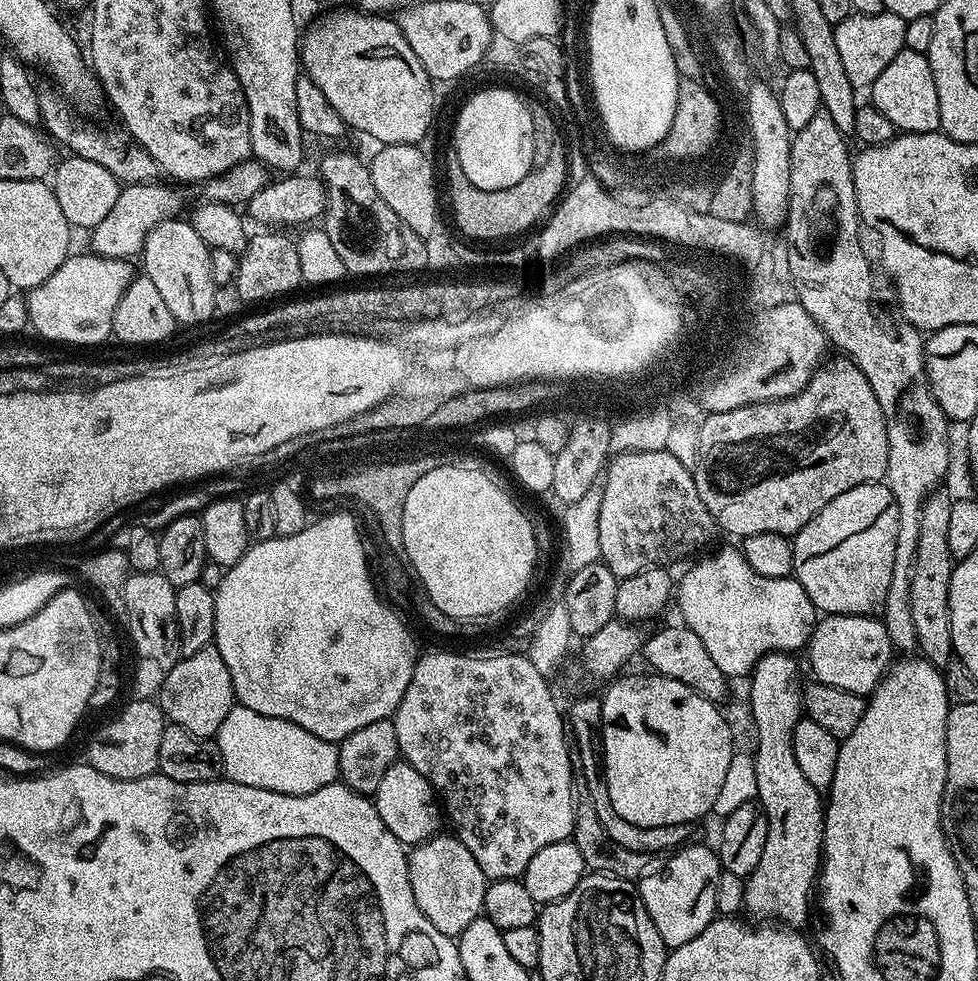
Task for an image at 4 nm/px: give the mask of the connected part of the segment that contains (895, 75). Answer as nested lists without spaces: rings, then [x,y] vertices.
[[[903,50],[874,78],[870,89],[871,107],[877,108],[886,118],[890,118],[892,125],[901,133],[940,131],[940,115],[938,114],[938,90],[934,87],[934,74],[930,70],[927,55],[918,50]]]

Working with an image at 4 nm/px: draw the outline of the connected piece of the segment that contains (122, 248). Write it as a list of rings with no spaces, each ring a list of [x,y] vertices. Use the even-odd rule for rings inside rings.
[[[149,182],[146,184],[123,185],[114,202],[114,207],[98,222],[98,226],[90,229],[92,236],[91,251],[98,256],[118,258],[131,261],[132,256],[139,257],[144,250],[144,240],[158,226],[167,220],[177,219],[184,208],[184,196],[171,183]]]

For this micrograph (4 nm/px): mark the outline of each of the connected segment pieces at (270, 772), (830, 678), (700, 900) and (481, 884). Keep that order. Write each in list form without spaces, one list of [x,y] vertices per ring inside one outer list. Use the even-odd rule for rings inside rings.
[[[237,703],[230,714],[222,718],[222,726],[214,739],[222,754],[223,775],[242,786],[258,786],[262,790],[274,790],[287,796],[305,796],[337,783],[340,774],[340,750],[333,741],[318,738],[310,734],[310,730],[302,730],[302,726],[289,720],[258,714],[258,710],[250,710],[242,703]]]
[[[872,614],[863,616],[821,615],[817,619],[812,635],[808,638],[806,653],[808,664],[817,681],[838,690],[850,690],[865,698],[872,692],[888,671],[894,660],[894,649],[890,634],[886,634],[883,619]],[[876,619],[876,620],[875,620]]]
[[[691,844],[673,851],[657,872],[649,871],[638,882],[642,906],[646,906],[646,914],[650,914],[650,922],[654,922],[654,930],[658,930],[668,950],[686,946],[690,938],[698,938],[698,934],[702,934],[702,930],[706,930],[706,926],[718,916],[716,899],[722,869],[717,849]]]
[[[437,834],[423,840],[407,853],[408,877],[414,890],[414,902],[418,902],[422,914],[426,914],[442,934],[458,938],[470,922],[482,915],[489,881],[485,880],[478,862],[474,862],[474,854],[466,850],[463,842],[455,835],[444,835]]]

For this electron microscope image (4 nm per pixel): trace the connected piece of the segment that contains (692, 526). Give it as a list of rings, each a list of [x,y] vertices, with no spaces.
[[[638,450],[637,452],[617,452],[609,459],[606,465],[606,471],[602,476],[602,504],[598,515],[598,535],[599,545],[601,547],[600,560],[604,565],[614,573],[620,580],[630,578],[634,574],[638,574],[647,568],[659,568],[661,566],[672,566],[675,560],[684,560],[687,556],[695,554],[699,548],[704,548],[712,540],[712,535],[718,532],[716,520],[710,514],[710,510],[706,506],[706,502],[702,502],[702,498],[698,494],[698,486],[692,477],[691,468],[682,466],[682,462],[678,462],[678,458],[674,458],[674,454],[658,450]]]

